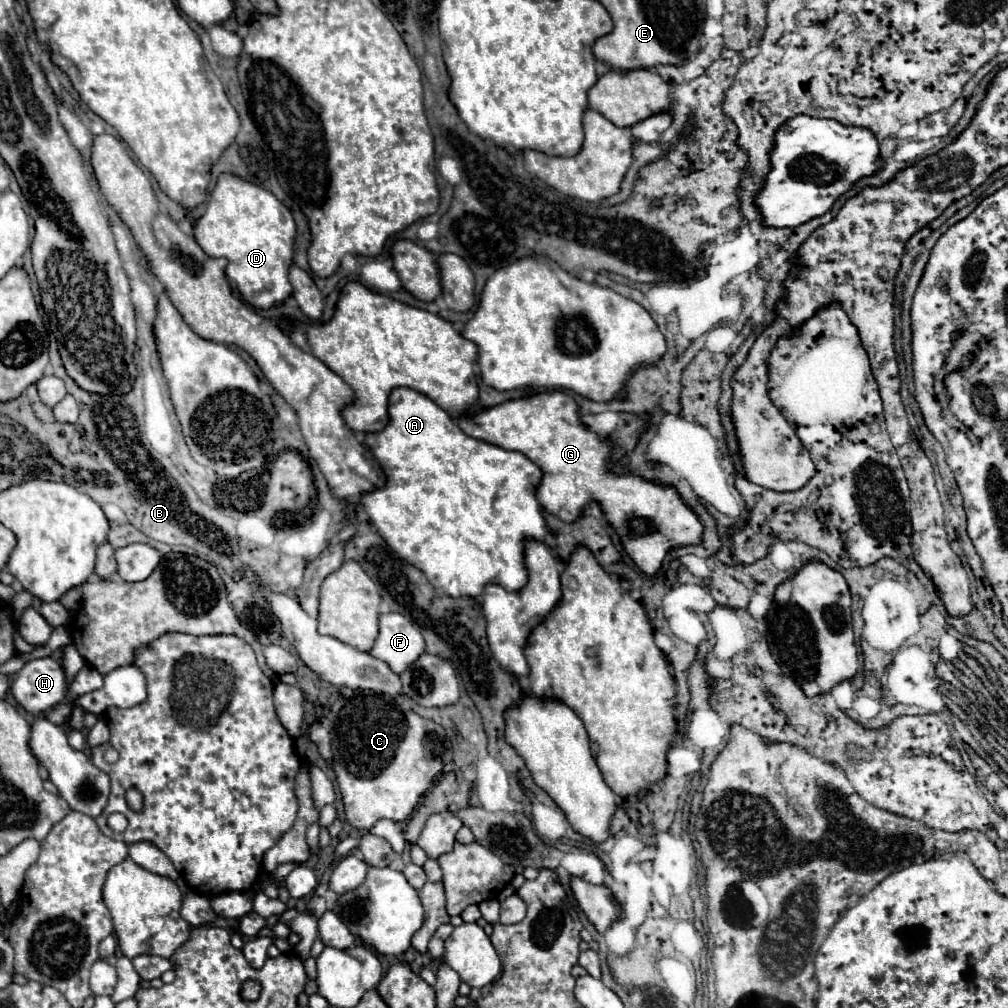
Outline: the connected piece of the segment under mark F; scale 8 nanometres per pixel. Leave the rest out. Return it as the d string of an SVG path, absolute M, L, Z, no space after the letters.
M399 612L379 616L379 636L369 650L373 658L383 660L395 674L401 674L425 652L419 626Z

